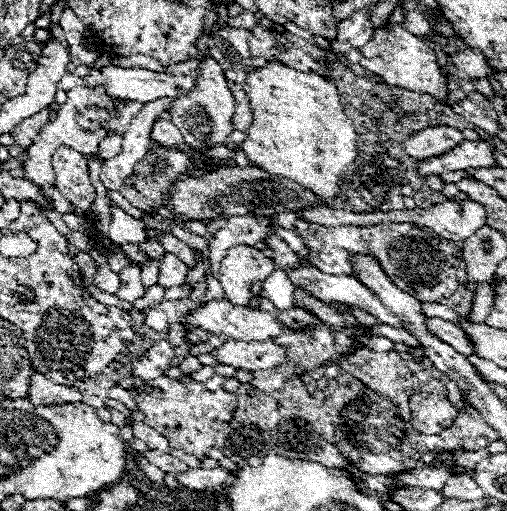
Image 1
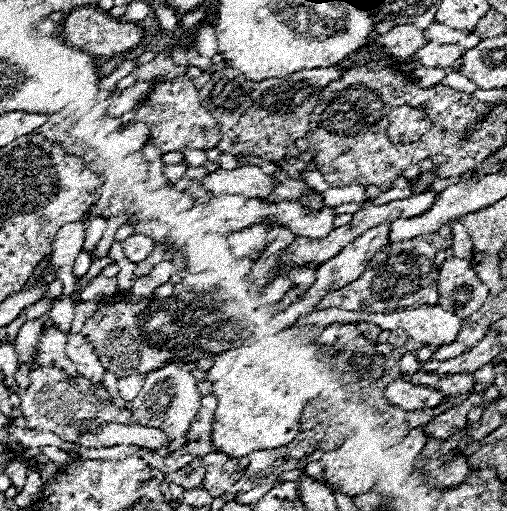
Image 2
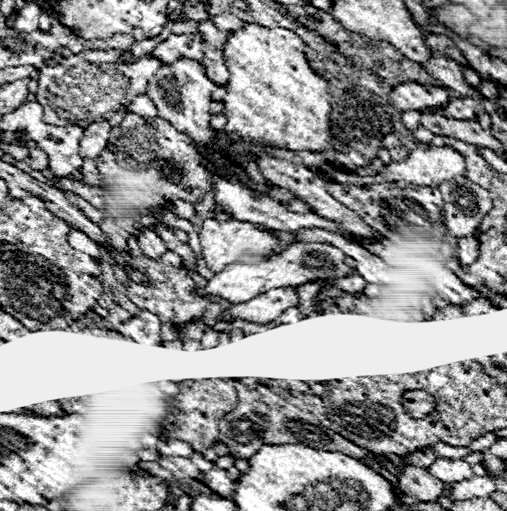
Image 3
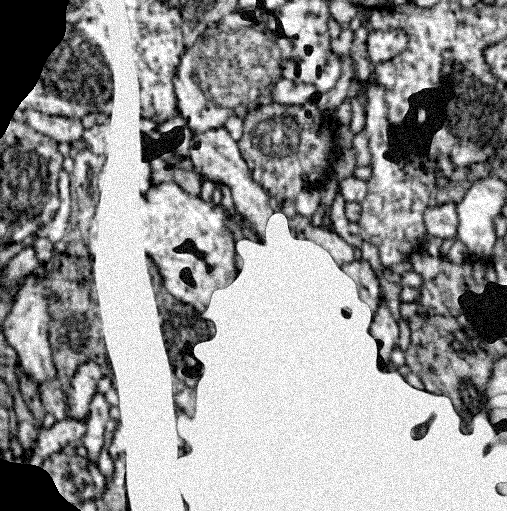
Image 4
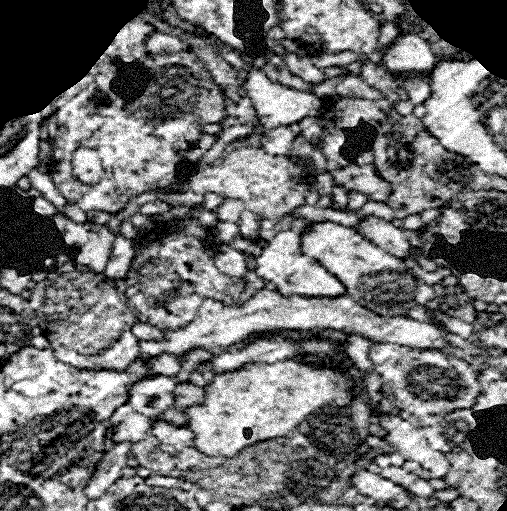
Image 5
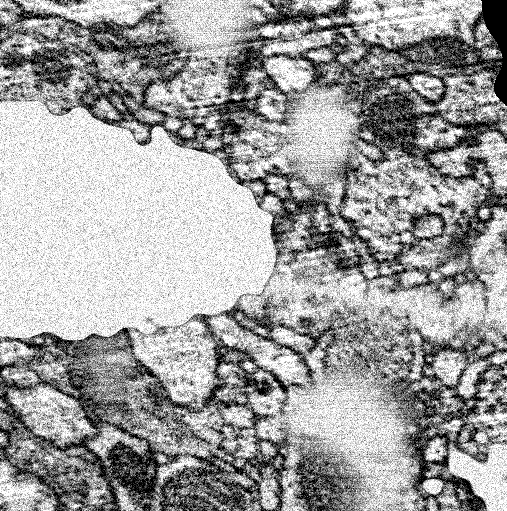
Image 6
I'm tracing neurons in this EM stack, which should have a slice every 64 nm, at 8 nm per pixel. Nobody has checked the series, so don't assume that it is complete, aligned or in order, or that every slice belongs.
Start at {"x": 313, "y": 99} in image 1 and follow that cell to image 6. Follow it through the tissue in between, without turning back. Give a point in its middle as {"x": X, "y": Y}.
{"x": 169, "y": 337}

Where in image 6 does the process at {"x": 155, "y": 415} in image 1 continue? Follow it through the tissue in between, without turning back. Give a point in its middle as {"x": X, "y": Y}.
{"x": 215, "y": 56}

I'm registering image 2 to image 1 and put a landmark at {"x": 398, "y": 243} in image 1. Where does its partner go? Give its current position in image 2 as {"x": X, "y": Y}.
{"x": 373, "y": 296}

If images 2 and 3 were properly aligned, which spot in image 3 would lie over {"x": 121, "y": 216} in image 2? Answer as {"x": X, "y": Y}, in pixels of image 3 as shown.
{"x": 135, "y": 268}

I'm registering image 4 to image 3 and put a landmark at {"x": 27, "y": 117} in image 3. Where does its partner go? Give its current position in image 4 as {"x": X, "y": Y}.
{"x": 295, "y": 19}

